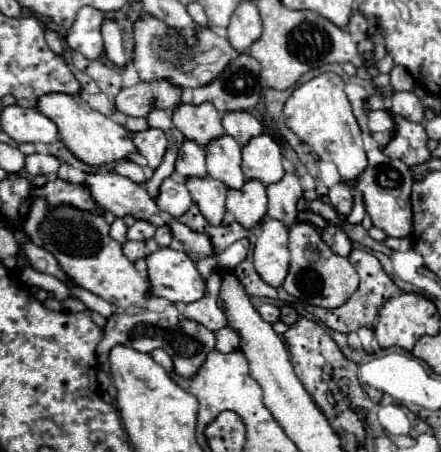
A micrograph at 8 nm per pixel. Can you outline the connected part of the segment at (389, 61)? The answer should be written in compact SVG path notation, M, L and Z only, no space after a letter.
M387 54L384 58L382 58L382 60L379 61L375 59L371 59L369 61L362 59L362 61L364 62L364 66L373 65L377 68L380 68L380 74L389 74L394 67L393 58L389 54Z

